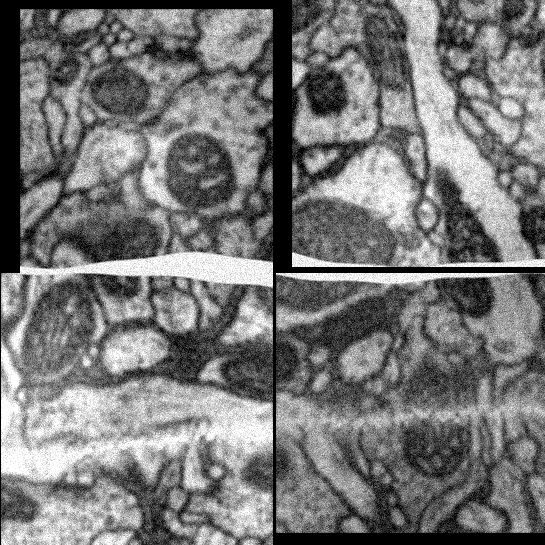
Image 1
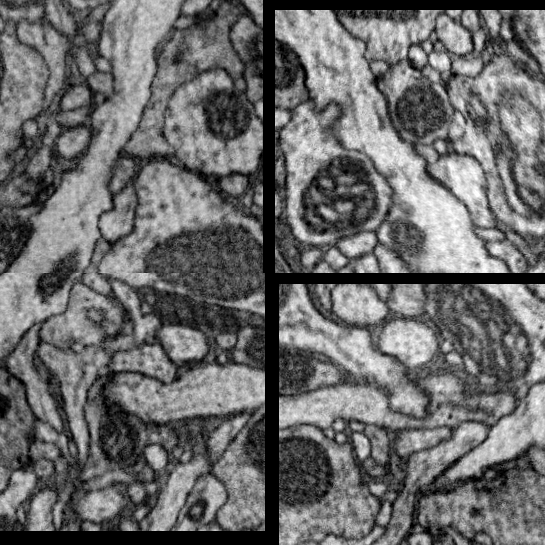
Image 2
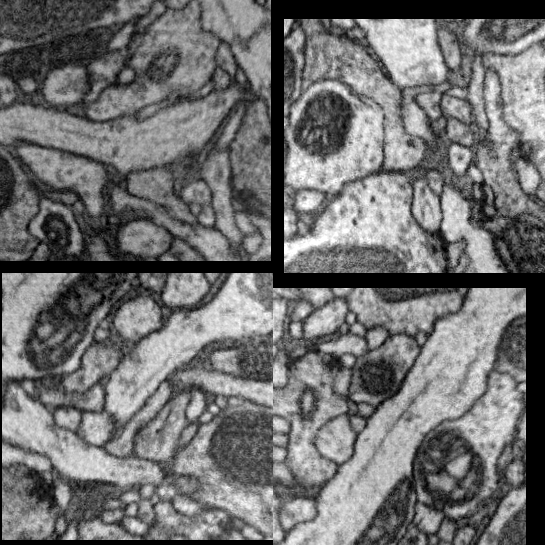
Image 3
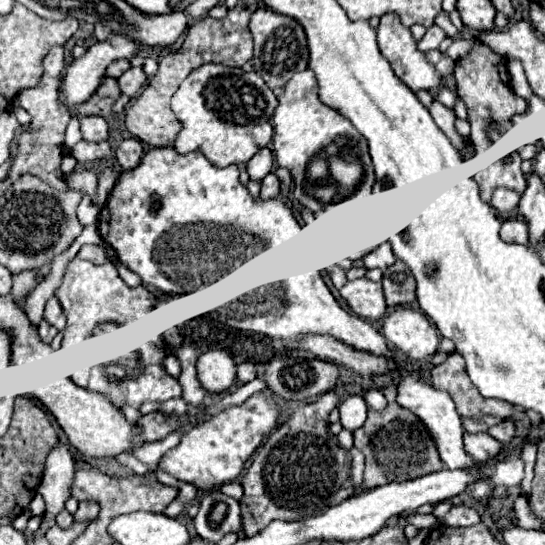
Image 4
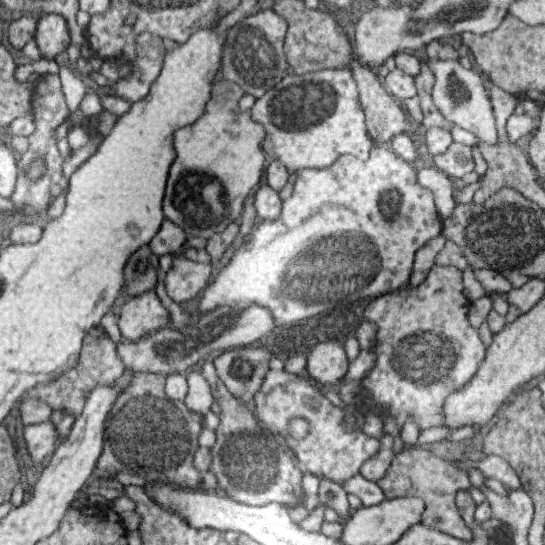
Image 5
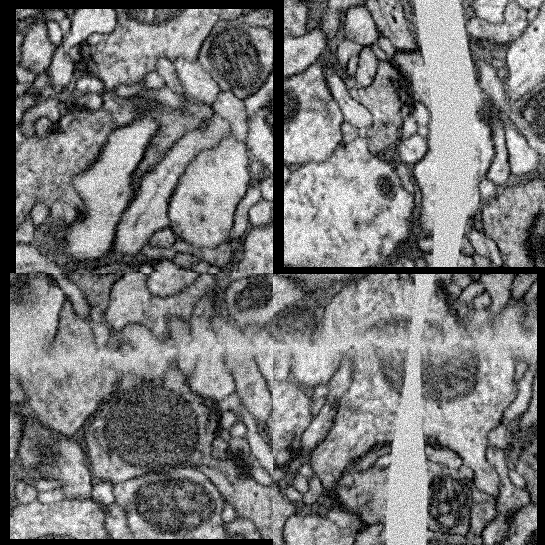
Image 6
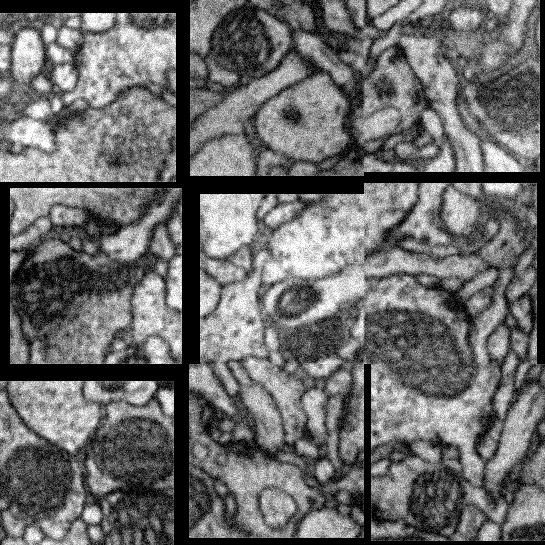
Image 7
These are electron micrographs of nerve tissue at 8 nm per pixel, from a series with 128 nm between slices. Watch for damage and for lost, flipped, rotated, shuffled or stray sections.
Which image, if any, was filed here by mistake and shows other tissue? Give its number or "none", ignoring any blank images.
none

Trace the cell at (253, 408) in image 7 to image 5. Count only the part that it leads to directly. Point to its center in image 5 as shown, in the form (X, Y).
(241, 369)

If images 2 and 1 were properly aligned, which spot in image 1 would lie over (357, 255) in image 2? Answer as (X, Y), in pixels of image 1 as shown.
(178, 237)

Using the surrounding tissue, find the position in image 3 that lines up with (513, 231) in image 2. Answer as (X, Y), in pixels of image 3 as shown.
(302, 487)

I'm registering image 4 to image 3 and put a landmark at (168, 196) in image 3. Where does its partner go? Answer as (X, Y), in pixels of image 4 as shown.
(100, 487)

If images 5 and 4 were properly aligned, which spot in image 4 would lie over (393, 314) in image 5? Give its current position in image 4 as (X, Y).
(147, 305)

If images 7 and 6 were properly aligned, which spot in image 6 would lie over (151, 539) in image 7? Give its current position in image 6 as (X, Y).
(169, 515)

